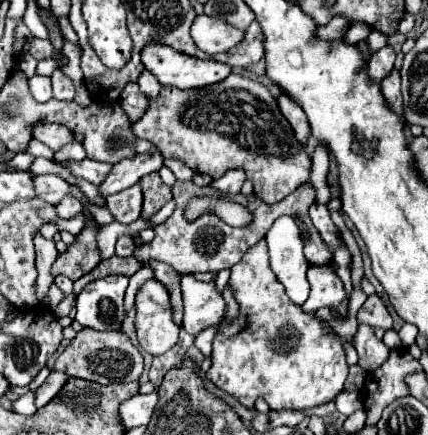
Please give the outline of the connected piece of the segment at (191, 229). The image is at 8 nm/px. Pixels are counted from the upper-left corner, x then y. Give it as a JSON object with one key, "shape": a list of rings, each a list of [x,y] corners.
{"shape":[[[177,181],[171,191],[173,191],[173,197],[177,197],[177,209],[175,209],[175,213],[173,213],[167,221],[163,221],[161,225],[157,225],[157,229],[155,229],[155,239],[153,239],[151,243],[143,243],[143,245],[139,245],[139,247],[133,251],[133,257],[135,257],[139,263],[161,261],[161,263],[171,265],[180,275],[199,272],[212,272],[217,274],[221,269],[233,267],[251,245],[259,243],[259,239],[265,237],[265,233],[269,231],[269,227],[273,225],[273,221],[275,221],[277,217],[281,217],[281,215],[291,215],[291,217],[293,217],[293,215],[301,215],[303,221],[307,223],[313,245],[311,245],[311,243],[305,245],[305,257],[307,257],[307,261],[309,261],[311,265],[325,265],[325,263],[331,261],[331,253],[329,253],[327,245],[321,241],[317,229],[313,227],[313,223],[311,223],[311,219],[309,219],[309,215],[307,215],[309,205],[315,201],[315,189],[313,189],[309,183],[301,185],[297,191],[293,191],[291,195],[287,195],[285,199],[281,199],[281,201],[275,203],[275,205],[267,205],[267,203],[263,203],[259,197],[243,197],[243,195],[237,195],[235,201],[241,203],[241,205],[245,205],[245,207],[249,209],[251,217],[253,217],[245,227],[231,227],[231,225],[227,225],[223,219],[219,219],[217,215],[211,215],[211,213],[203,213],[203,215],[199,215],[199,217],[193,219],[193,221],[189,221],[189,219],[185,217],[185,207],[189,205],[189,201],[191,201],[193,197],[221,197],[219,191],[213,191],[211,187],[197,187],[193,181]]]}

